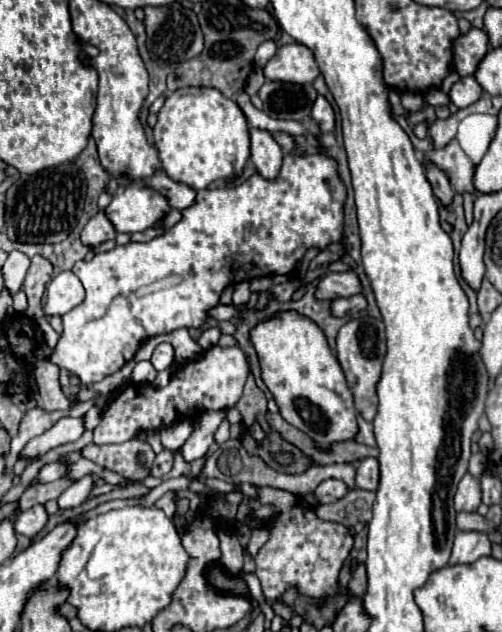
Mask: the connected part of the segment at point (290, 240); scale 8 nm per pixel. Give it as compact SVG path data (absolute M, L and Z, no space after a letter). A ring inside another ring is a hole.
M324 154L284 156L280 178L274 182L254 174L236 188L200 190L196 204L182 210L182 220L172 226L166 236L156 236L144 244L130 242L126 246L116 246L110 252L96 254L92 260L78 260L74 264L72 272L82 280L86 298L80 306L62 316L64 330L48 360L58 368L64 368L68 374L78 376L80 384L84 386L104 380L106 376L120 370L150 336L166 334L176 328L200 328L208 318L208 308L218 304L220 294L228 284L258 276L292 274L300 266L308 248L320 244L326 248L334 242L340 242L344 200L346 188L336 174L336 162ZM168 276L178 276L180 282L174 286L160 286L160 282Z

